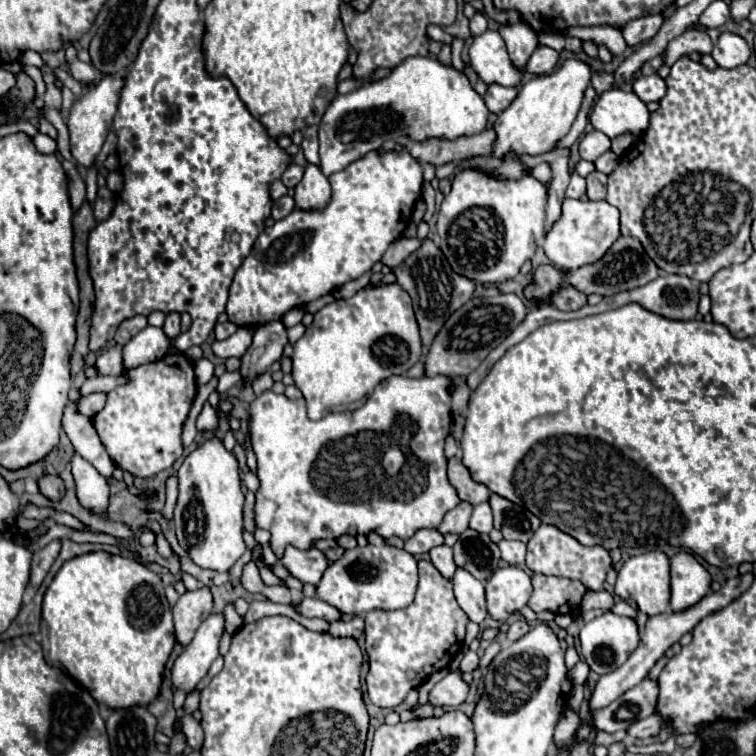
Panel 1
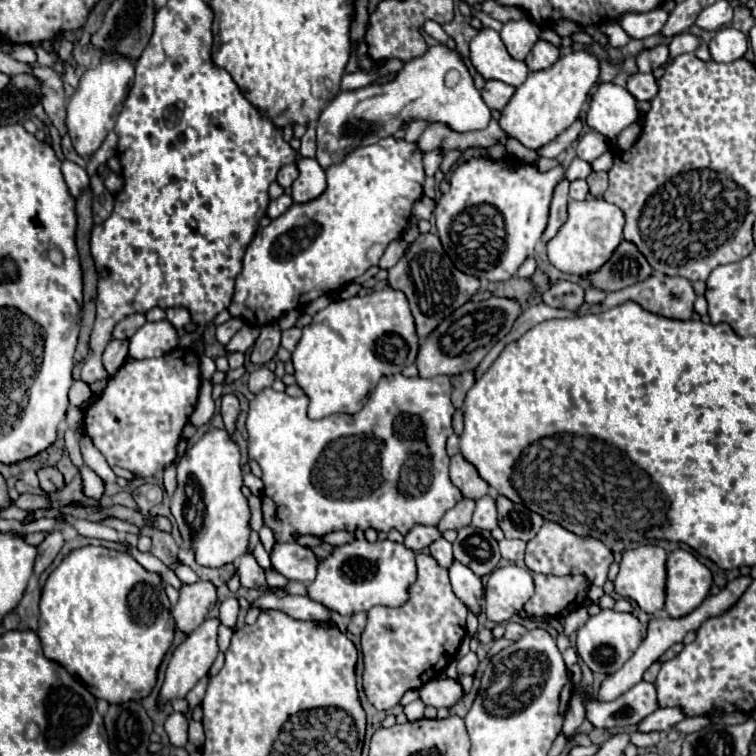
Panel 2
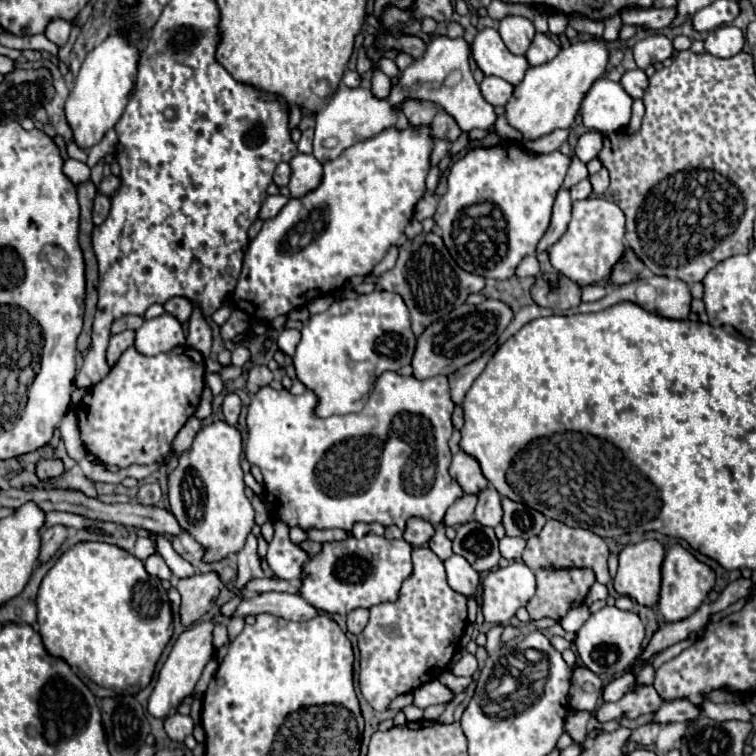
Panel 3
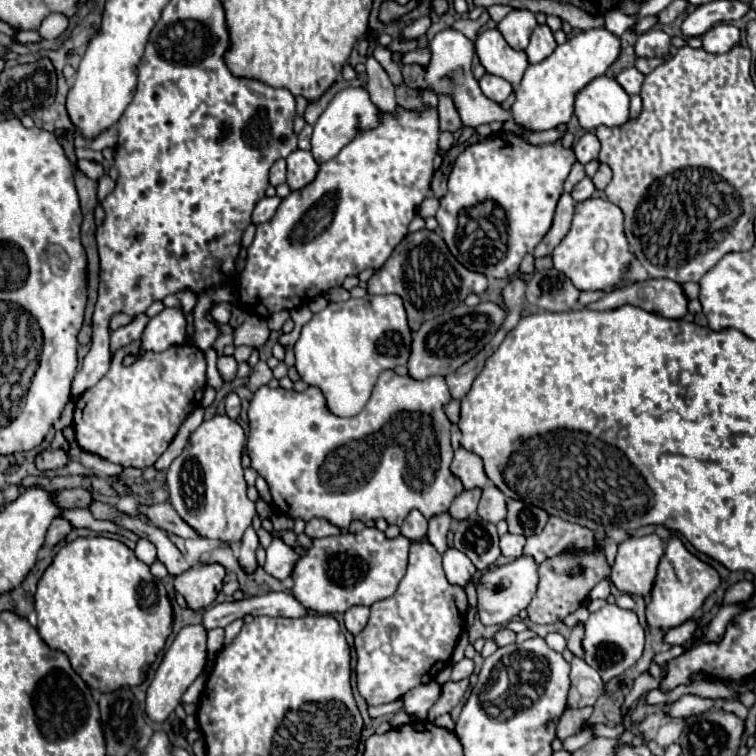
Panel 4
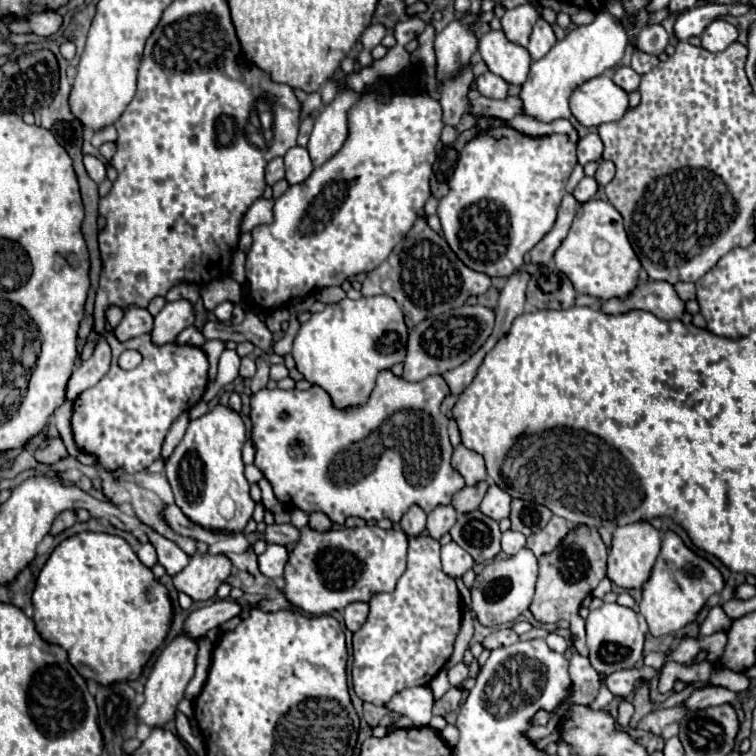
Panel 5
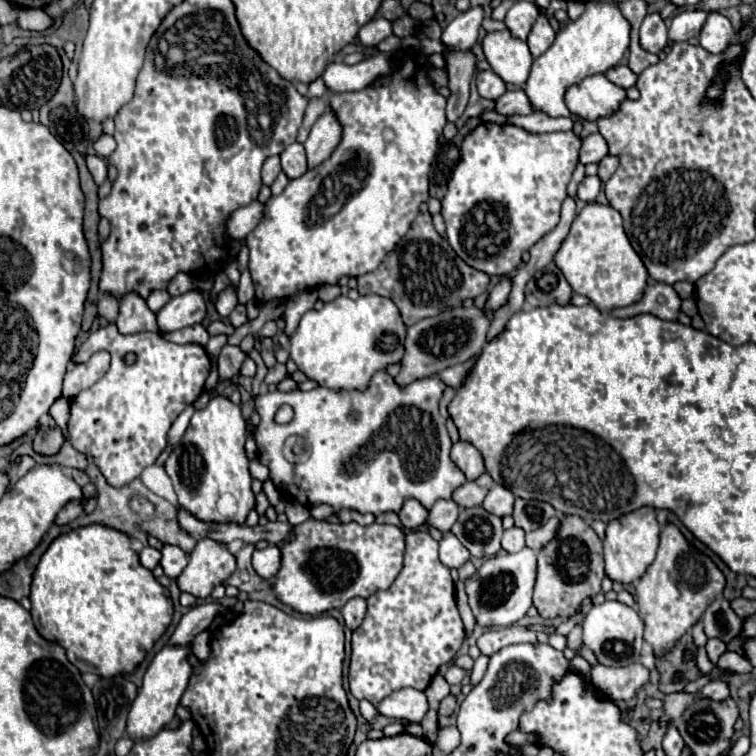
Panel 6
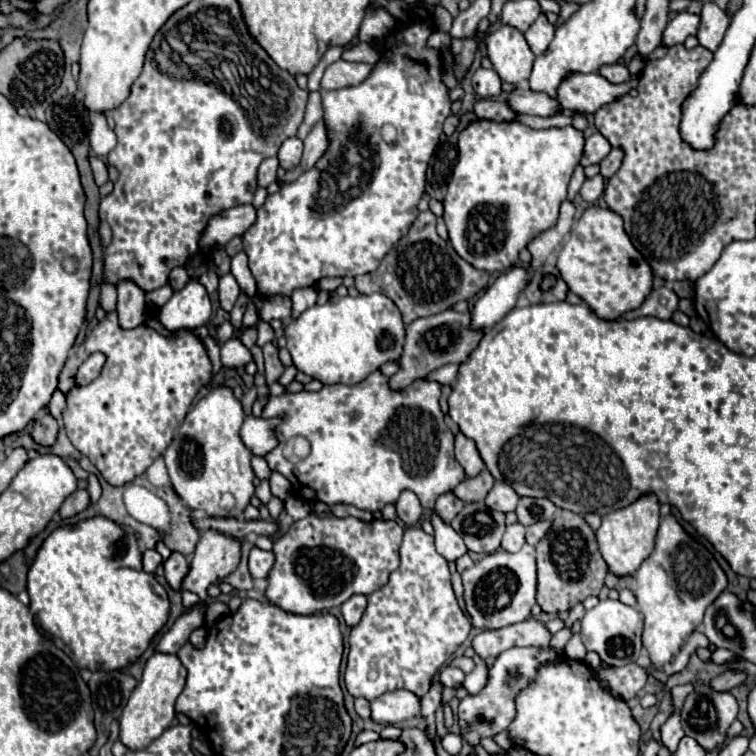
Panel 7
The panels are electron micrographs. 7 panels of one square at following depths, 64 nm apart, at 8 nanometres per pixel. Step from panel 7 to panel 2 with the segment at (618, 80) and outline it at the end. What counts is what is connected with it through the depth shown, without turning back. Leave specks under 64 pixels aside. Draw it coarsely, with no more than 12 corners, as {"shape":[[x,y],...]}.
{"shape":[[632,74],[626,90],[636,100],[656,96],[656,78],[652,74]]}

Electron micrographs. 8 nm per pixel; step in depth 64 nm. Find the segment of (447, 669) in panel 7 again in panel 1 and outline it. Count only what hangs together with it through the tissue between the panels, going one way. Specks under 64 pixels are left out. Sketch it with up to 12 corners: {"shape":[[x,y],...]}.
{"shape":[[466,652],[460,662],[460,672],[478,668],[478,654]]}

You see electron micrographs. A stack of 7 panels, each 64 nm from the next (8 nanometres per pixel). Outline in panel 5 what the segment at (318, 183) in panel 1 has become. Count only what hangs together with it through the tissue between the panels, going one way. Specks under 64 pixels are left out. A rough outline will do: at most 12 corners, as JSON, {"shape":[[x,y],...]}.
{"shape":[[292,146],[284,154],[286,180],[300,184],[312,174],[308,150]]}

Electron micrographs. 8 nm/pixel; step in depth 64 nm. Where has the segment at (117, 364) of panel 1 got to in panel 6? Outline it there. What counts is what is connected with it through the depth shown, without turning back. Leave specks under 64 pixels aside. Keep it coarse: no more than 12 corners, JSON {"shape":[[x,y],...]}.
{"shape":[[136,292],[120,298],[122,334],[160,332],[156,314]]}

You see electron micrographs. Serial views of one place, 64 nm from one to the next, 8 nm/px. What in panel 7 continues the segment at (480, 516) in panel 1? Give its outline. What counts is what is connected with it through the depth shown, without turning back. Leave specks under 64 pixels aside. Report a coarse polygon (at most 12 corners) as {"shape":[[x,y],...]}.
{"shape":[[504,482],[486,496],[488,508],[512,512],[520,496]]}

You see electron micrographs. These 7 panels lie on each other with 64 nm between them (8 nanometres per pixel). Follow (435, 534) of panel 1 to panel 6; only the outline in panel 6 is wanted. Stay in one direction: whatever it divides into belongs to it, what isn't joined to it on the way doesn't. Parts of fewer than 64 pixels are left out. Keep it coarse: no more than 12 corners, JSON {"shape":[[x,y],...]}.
{"shape":[[408,498],[398,516],[406,530],[424,526],[428,510]]}

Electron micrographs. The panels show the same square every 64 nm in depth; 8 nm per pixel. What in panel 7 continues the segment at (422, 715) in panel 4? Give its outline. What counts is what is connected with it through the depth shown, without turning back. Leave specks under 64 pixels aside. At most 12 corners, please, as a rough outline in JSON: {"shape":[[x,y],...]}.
{"shape":[[386,692],[370,702],[370,718],[382,726],[420,714],[412,692]]}

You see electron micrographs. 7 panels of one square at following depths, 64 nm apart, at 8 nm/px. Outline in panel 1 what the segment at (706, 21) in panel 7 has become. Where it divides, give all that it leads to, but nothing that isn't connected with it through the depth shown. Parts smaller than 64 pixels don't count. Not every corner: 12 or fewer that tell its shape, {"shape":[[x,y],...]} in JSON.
{"shape":[[722,32],[712,58],[722,68],[746,64],[752,50],[746,40]]}

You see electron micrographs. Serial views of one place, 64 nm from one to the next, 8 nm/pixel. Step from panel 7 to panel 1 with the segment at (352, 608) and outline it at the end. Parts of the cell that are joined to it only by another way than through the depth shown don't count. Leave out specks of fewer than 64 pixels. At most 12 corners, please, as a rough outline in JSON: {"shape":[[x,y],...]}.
{"shape":[[364,618],[330,622],[332,636],[358,638],[364,632]]}

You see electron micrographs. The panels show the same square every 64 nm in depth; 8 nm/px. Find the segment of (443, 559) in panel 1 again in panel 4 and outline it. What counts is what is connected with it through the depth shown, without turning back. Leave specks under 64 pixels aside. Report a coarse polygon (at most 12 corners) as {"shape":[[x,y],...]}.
{"shape":[[450,512],[428,520],[428,540],[438,552],[448,548],[446,532],[454,518]]}

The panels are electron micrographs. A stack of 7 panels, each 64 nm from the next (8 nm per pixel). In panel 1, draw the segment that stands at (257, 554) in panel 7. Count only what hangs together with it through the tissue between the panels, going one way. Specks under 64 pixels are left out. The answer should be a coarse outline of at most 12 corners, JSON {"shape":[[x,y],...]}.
{"shape":[[288,546],[278,558],[300,582],[318,584],[328,560]]}

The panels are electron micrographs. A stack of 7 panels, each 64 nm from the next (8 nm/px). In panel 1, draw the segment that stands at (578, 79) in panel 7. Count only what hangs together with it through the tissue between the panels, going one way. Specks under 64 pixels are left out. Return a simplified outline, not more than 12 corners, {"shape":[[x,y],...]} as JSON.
{"shape":[[632,90],[596,98],[588,120],[614,140],[642,136],[650,112]]}

